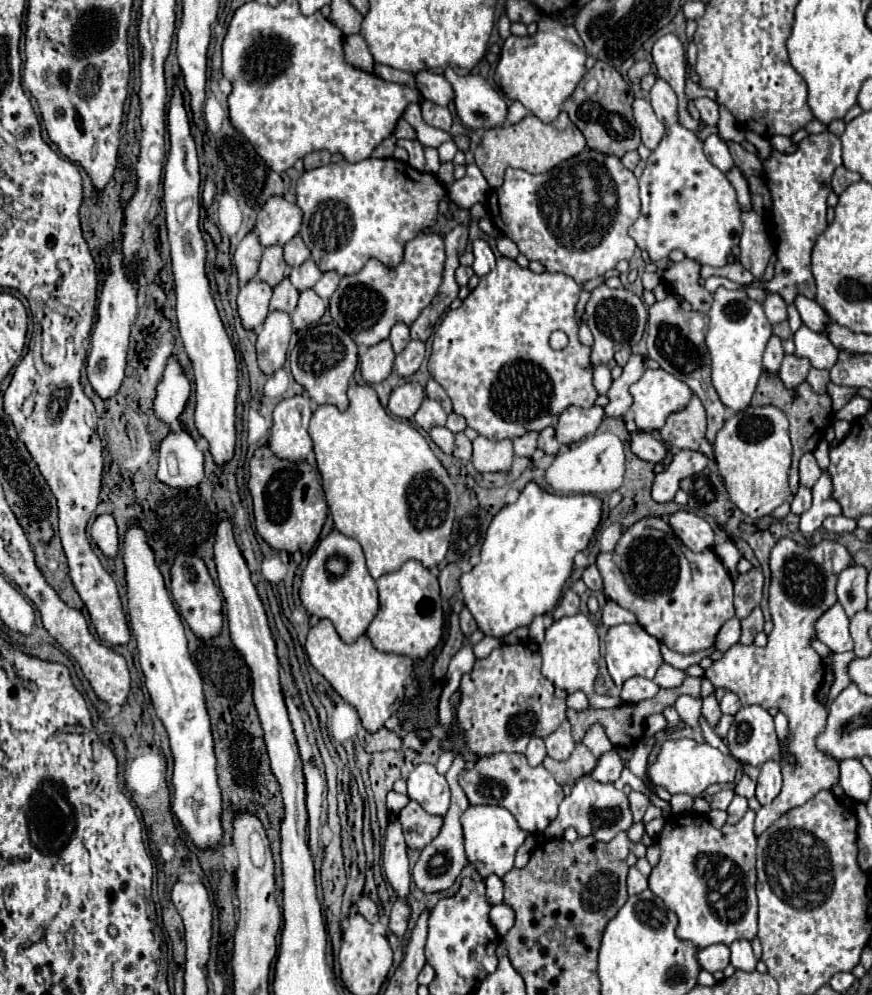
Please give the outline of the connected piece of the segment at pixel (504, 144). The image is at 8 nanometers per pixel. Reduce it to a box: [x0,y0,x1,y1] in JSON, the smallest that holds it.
[475,112,585,188]

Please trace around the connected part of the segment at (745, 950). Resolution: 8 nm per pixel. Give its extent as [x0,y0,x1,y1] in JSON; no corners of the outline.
[731,940,757,972]

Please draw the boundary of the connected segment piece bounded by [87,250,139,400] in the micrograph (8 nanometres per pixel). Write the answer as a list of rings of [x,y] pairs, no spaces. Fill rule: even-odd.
[[[115,250],[111,256],[111,274],[105,280],[103,292],[99,296],[97,306],[97,324],[91,334],[91,350],[87,356],[87,378],[93,386],[95,394],[103,400],[113,398],[123,382],[125,364],[127,364],[127,346],[129,346],[129,330],[137,316],[137,282],[129,280],[129,272],[125,272],[121,250]]]

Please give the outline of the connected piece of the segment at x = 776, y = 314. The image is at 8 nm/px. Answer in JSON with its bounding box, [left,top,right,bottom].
[763,294,787,324]

